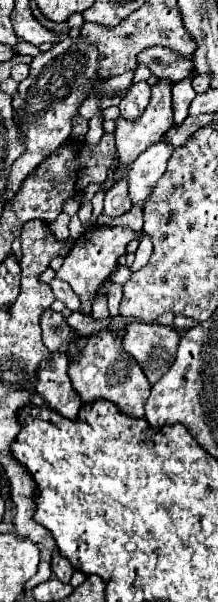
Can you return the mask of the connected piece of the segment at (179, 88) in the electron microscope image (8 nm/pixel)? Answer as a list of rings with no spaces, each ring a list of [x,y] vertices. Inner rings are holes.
[[[192,74],[188,78],[184,78],[182,82],[176,82],[172,88],[172,100],[174,100],[174,124],[184,122],[184,118],[188,116],[188,104],[196,98],[196,92],[192,88]]]

